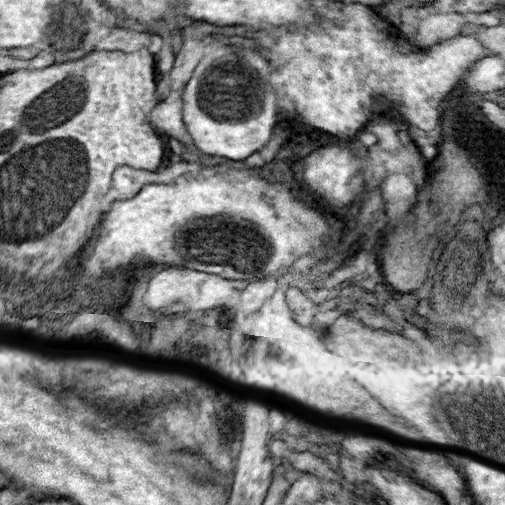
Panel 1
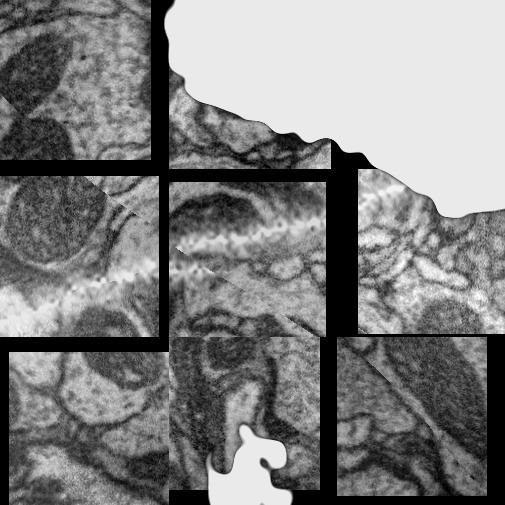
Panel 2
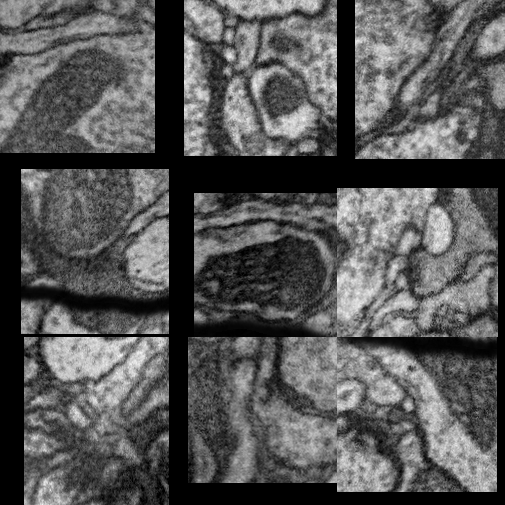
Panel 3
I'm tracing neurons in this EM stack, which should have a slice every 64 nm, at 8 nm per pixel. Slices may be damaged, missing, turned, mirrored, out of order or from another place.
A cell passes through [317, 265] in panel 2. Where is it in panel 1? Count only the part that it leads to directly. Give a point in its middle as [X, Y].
[301, 306]

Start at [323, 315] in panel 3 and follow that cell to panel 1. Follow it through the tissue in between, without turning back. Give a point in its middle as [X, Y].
[255, 295]

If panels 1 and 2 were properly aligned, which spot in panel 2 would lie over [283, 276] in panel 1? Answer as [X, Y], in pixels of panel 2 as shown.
[309, 254]

